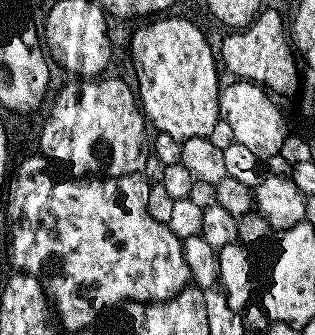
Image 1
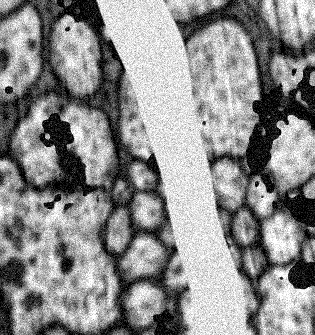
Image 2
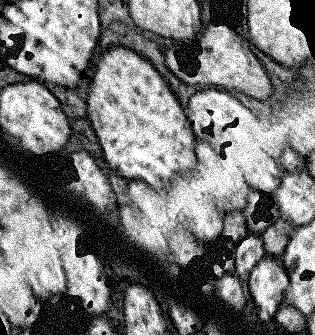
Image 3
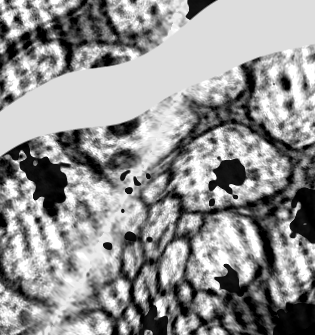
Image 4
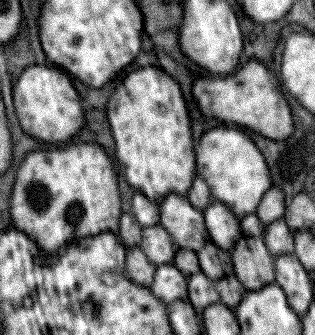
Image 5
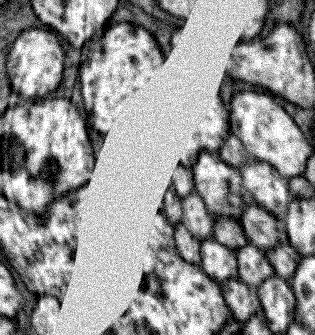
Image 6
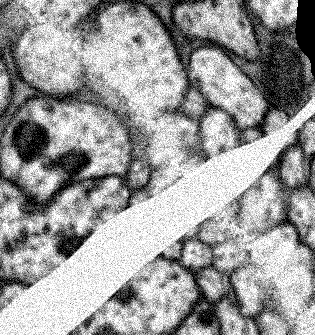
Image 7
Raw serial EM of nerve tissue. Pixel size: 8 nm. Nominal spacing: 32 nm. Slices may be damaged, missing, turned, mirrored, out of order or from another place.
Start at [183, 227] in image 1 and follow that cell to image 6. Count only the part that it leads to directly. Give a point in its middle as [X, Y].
[219, 263]

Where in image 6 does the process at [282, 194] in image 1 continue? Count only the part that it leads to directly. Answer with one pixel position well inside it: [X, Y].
[306, 225]

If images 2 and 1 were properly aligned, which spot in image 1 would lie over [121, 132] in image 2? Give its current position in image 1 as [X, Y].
[144, 102]

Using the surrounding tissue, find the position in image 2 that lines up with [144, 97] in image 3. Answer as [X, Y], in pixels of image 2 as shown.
[236, 72]

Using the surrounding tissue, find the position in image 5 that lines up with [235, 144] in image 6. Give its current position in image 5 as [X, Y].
[200, 186]

